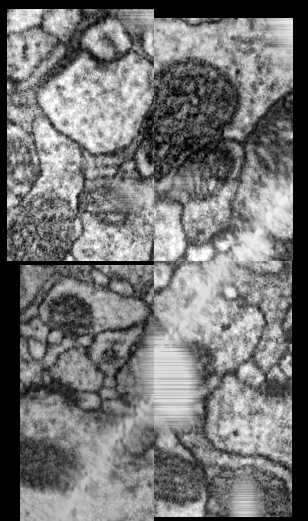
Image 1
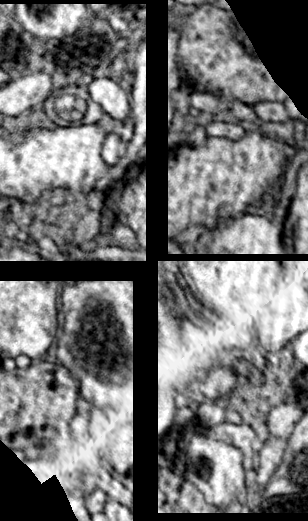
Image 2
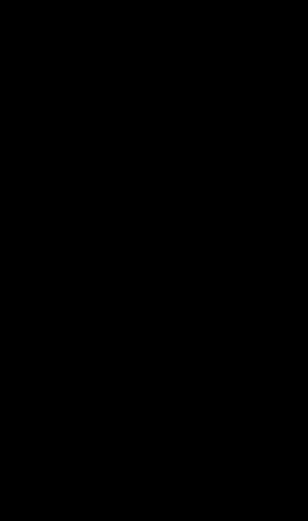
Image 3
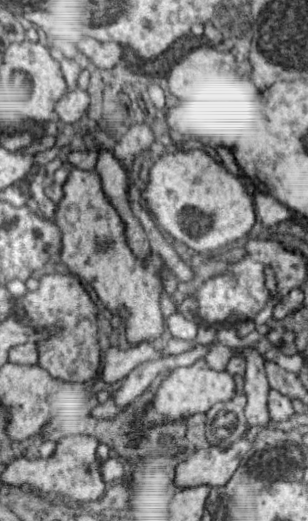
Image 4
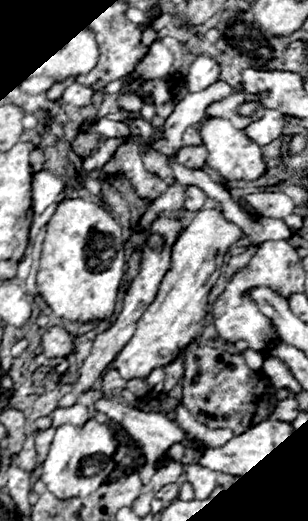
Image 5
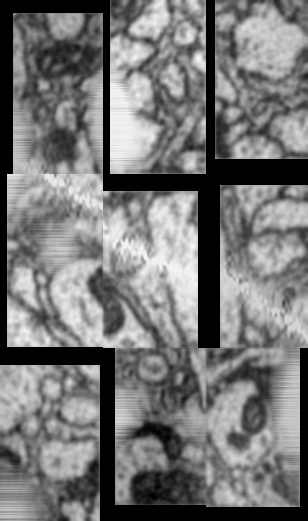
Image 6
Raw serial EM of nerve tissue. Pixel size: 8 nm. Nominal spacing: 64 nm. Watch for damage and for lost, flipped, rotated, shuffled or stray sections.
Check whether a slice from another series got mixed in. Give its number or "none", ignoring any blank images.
1

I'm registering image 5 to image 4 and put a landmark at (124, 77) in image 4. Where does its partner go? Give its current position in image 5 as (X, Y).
(19, 390)

